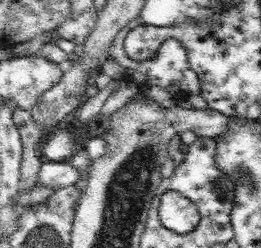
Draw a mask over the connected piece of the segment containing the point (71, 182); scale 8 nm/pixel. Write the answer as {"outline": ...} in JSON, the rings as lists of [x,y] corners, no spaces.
{"outline":[[[43,159],[37,186],[50,186],[54,190],[74,186],[81,179],[89,177],[89,168],[83,171],[74,168],[69,161],[55,162]]]}

